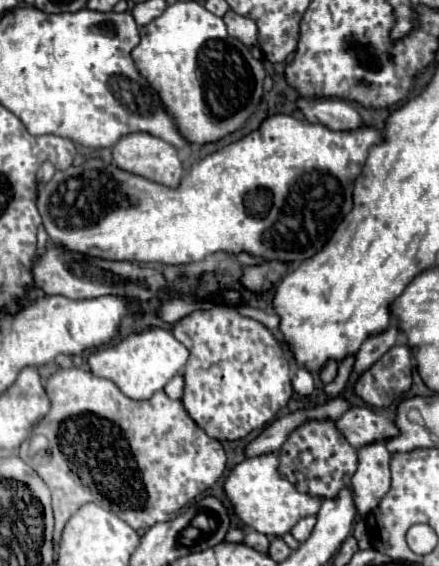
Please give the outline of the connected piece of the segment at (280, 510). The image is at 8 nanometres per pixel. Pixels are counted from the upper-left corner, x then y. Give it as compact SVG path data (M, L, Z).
M275 452L253 456L237 464L225 482L225 492L231 498L235 514L239 516L243 526L249 526L269 538L279 538L287 534L301 518L315 516L323 502L321 498L295 490L295 486L291 486L291 482L287 482L283 474L279 474L279 454Z

